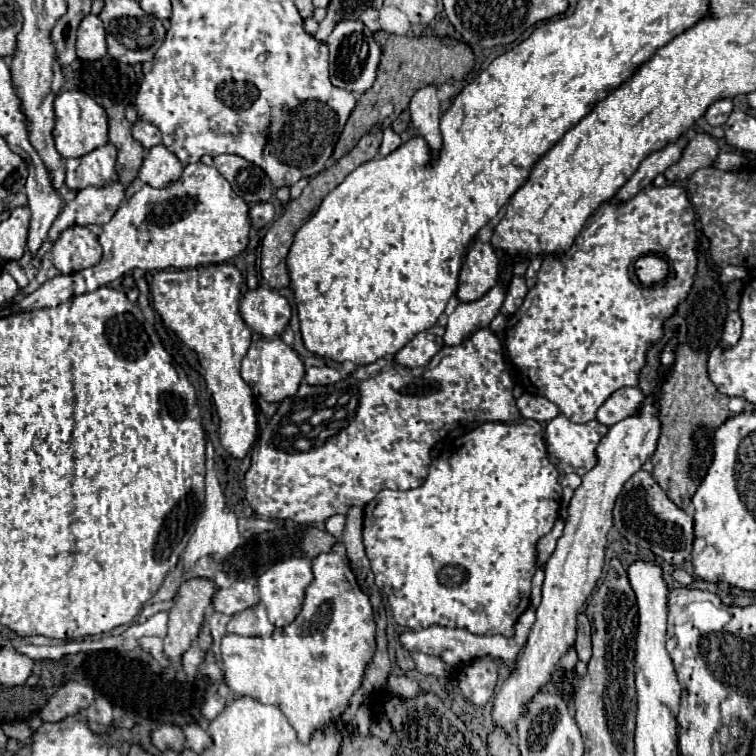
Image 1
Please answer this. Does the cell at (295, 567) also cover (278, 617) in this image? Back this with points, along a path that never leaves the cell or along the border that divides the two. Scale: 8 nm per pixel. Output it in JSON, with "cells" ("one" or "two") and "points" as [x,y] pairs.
{"cells":"one","points":[[281,578]]}

